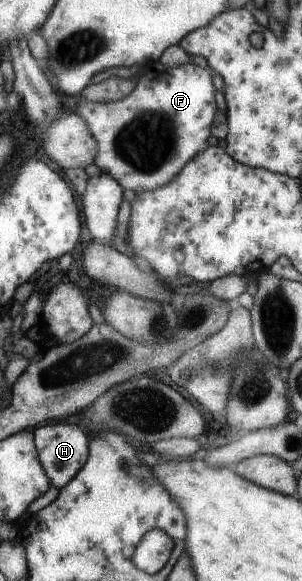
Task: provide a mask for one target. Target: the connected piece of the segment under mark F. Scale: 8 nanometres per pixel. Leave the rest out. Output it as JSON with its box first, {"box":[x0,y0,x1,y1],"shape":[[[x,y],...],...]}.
{"box":[76,60,217,196],"shape":[[[156,60],[144,62],[139,70],[134,88],[124,98],[97,103],[80,98],[76,106],[76,114],[87,122],[98,146],[94,164],[102,173],[110,175],[126,196],[164,186],[192,157],[206,149],[206,138],[211,136],[211,122],[217,111],[212,69],[203,69],[190,63],[166,68]]]}

